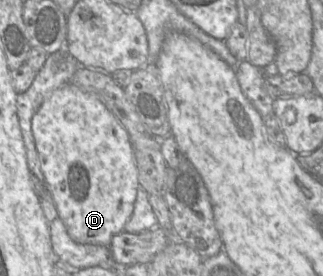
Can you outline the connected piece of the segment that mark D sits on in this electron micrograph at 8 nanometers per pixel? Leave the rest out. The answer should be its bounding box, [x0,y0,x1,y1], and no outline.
[31,83,140,247]

